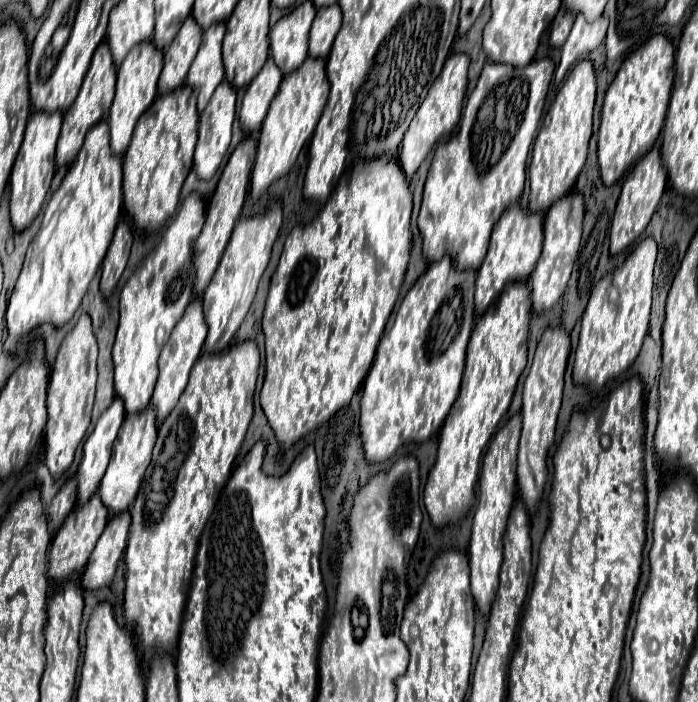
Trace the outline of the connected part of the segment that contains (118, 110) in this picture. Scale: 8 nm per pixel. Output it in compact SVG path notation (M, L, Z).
M144 41L140 45L136 45L124 59L124 63L118 69L118 83L116 83L116 97L110 109L110 145L112 145L112 153L122 157L130 145L132 133L134 133L134 125L140 119L140 115L152 105L154 97L156 97L156 85L158 85L158 77L162 71L162 51L158 51L154 47L152 41Z

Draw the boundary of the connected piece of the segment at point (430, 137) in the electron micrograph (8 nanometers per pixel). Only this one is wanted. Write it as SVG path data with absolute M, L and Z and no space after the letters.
M454 53L446 59L446 65L444 65L438 81L434 81L434 85L430 87L430 93L426 95L426 101L420 105L414 121L410 123L410 127L404 135L402 147L400 147L400 165L402 165L408 179L418 171L418 167L428 157L428 153L432 151L436 141L444 133L450 133L456 127L456 123L460 121L462 101L464 101L466 83L468 83L468 79L466 79L468 63L470 63L470 57L466 53Z

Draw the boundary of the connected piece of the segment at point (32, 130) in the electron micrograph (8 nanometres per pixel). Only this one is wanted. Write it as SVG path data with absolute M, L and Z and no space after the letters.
M60 111L32 113L28 119L24 141L10 175L10 219L16 231L24 231L42 209L42 203L54 177L54 151L60 135L60 125L62 125Z

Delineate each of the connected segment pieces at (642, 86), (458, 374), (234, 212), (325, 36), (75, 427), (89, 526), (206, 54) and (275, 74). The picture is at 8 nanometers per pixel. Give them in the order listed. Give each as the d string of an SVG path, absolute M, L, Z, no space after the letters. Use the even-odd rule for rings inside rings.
M664 35L652 37L646 45L626 57L610 83L602 107L598 133L598 161L604 185L614 185L632 163L640 161L654 145L666 119L674 81L674 47Z
M444 257L442 261L432 263L404 297L396 313L396 323L382 337L374 363L362 387L360 441L368 463L388 461L404 442L425 442L430 439L430 435L440 431L460 391L466 345L474 325L474 283L476 283L474 271L458 271L452 267L452 259Z
M246 137L230 155L230 159L228 159L228 163L222 171L222 177L218 181L218 187L216 187L212 199L210 199L204 229L194 243L194 267L196 267L194 289L196 289L198 295L202 295L204 289L208 287L208 283L210 283L210 279L212 279L212 275L214 275L214 271L216 271L216 267L222 259L222 253L228 245L234 223L240 217L240 211L242 211L242 205L244 205L244 199L246 199L246 191L248 191L248 183L250 183L250 171L252 171L252 165L254 165L254 157L256 157L256 139Z
M338 5L318 9L310 29L310 57L326 59L342 25L342 11Z
M86 313L80 315L76 327L64 337L56 363L50 373L48 387L48 425L46 425L46 465L54 479L58 479L74 461L76 447L80 445L92 415L96 391L96 357L98 345L92 333L92 321Z
M94 495L86 505L76 507L74 513L70 513L70 517L66 517L62 529L56 533L50 553L48 553L48 577L52 579L54 585L64 583L72 573L82 573L88 557L98 541L98 537L102 535L104 527L108 523L108 509L102 505L100 497Z
M218 23L204 31L200 51L188 71L186 83L198 93L198 113L208 105L214 89L224 81L224 63L222 63L222 39L226 25Z
M270 57L262 71L254 77L254 81L248 85L242 109L240 109L240 125L246 133L258 133L262 127L262 121L268 113L270 101L276 95L282 81L282 71L276 67L274 59Z

